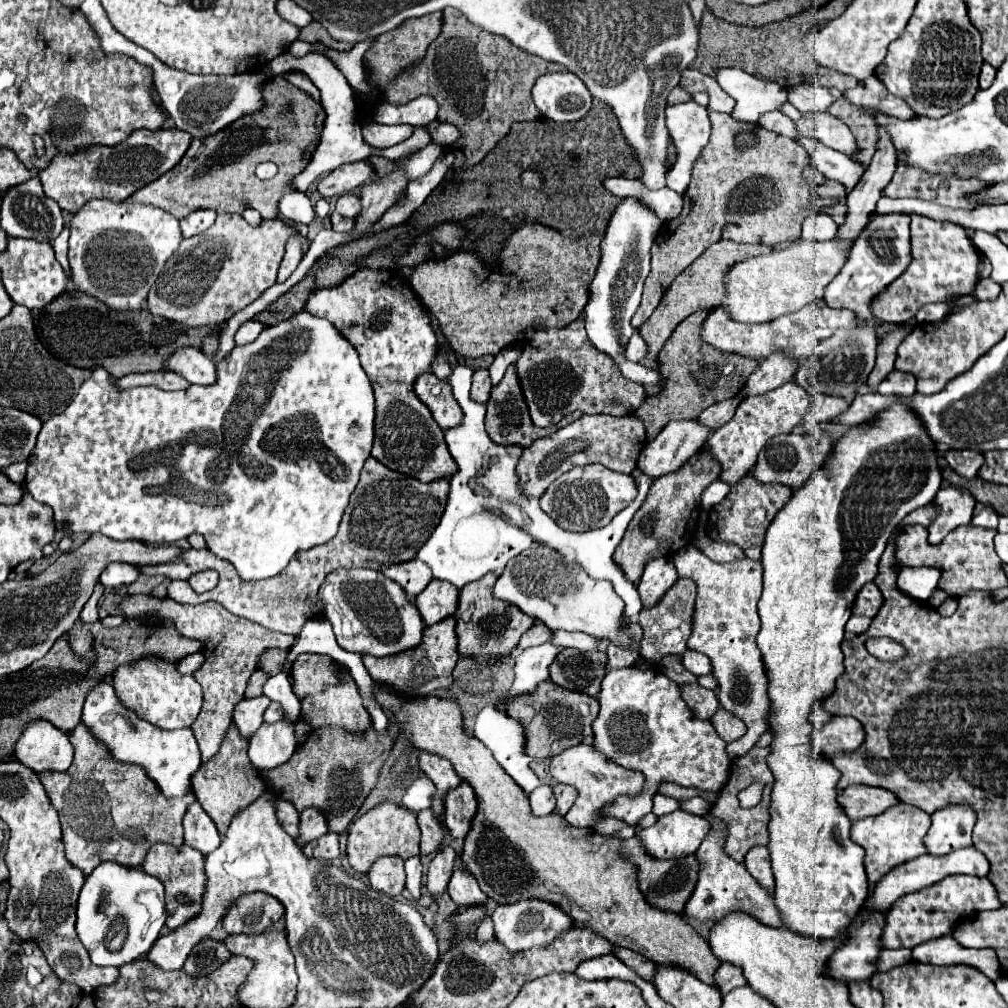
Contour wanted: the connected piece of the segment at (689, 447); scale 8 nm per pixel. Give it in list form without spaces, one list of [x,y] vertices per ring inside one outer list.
[[[673,420],[653,442],[645,444],[637,468],[651,478],[675,472],[707,442],[709,434],[711,430],[697,420]]]

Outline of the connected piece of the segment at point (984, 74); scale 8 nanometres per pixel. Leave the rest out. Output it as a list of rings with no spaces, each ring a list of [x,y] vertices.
[[[983,64],[983,68],[981,68],[979,74],[980,89],[989,88],[993,84],[993,80],[995,80],[995,74],[997,74],[997,70],[991,64]]]

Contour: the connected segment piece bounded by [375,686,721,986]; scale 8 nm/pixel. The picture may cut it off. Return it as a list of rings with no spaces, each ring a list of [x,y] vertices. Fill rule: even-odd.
[[[375,686],[375,698],[383,708],[393,712],[395,722],[405,728],[405,734],[413,732],[415,748],[447,758],[455,772],[473,786],[479,810],[465,838],[461,862],[495,904],[525,898],[559,904],[573,922],[595,928],[611,944],[639,952],[647,960],[659,962],[659,966],[685,968],[689,974],[695,972],[701,982],[717,986],[713,974],[721,964],[719,958],[683,916],[659,912],[643,900],[635,870],[619,856],[619,838],[601,836],[591,828],[569,826],[555,812],[543,818],[533,816],[527,794],[495,764],[495,758],[479,740],[463,732],[463,716],[455,700],[405,700],[389,688],[379,686]]]

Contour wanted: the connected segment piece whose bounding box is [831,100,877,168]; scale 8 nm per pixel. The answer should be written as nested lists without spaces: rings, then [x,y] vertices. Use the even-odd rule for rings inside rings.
[[[837,100],[831,106],[831,114],[835,114],[847,126],[851,126],[851,132],[855,132],[855,136],[859,140],[859,148],[863,148],[863,152],[859,156],[859,164],[863,164],[867,168],[867,164],[871,162],[871,156],[875,154],[875,144],[877,144],[875,120],[861,106],[855,106],[847,100]]]

